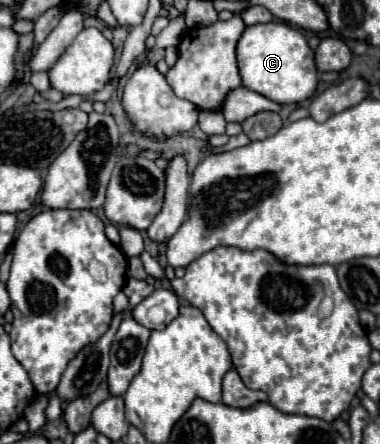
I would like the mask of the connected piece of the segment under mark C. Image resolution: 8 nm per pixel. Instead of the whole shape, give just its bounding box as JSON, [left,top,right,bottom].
[236,21,318,105]

